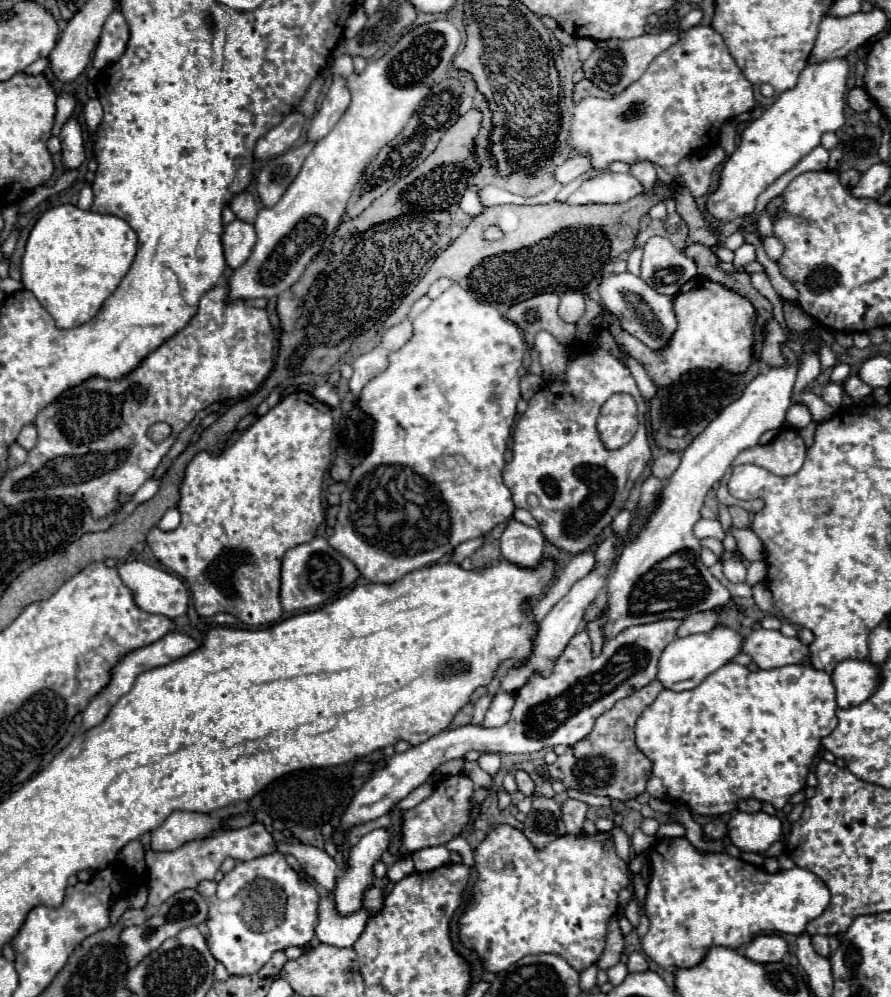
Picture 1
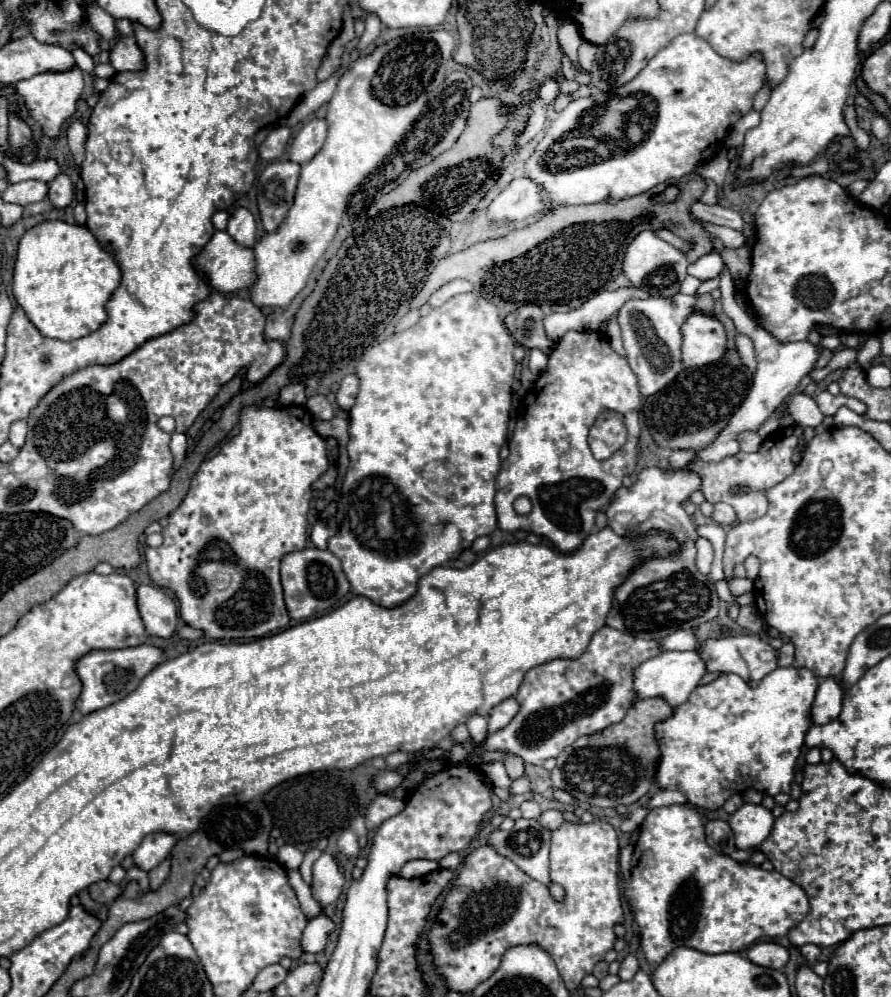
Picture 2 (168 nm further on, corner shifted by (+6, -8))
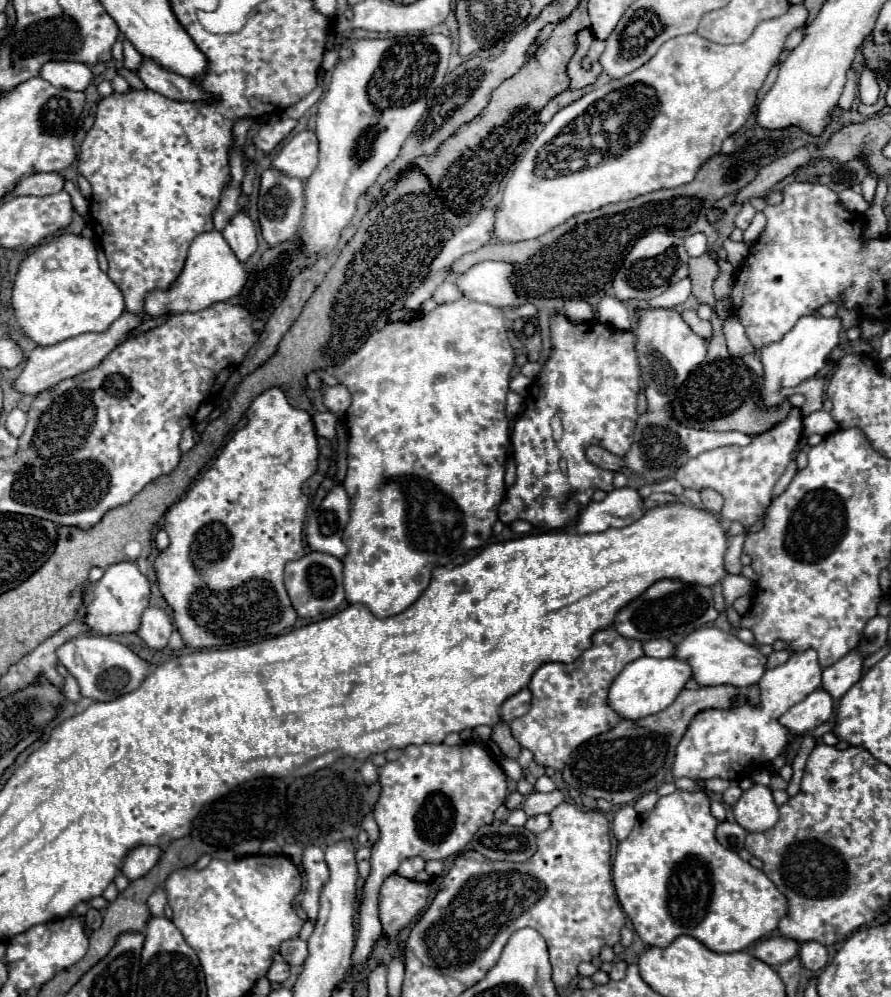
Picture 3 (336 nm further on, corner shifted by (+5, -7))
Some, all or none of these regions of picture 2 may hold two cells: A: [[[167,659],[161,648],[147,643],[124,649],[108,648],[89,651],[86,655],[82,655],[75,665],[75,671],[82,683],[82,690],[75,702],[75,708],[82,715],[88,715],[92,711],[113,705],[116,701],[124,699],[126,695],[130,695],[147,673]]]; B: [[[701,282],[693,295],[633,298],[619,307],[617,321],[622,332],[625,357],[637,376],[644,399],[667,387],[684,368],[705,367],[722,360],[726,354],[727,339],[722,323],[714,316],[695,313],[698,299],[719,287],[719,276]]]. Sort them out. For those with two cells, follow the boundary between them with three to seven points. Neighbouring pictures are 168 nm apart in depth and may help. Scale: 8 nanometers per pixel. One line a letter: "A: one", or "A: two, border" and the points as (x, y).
A: one
B: two, border (694, 313), (692, 312), (681, 324), (681, 352), (685, 367)

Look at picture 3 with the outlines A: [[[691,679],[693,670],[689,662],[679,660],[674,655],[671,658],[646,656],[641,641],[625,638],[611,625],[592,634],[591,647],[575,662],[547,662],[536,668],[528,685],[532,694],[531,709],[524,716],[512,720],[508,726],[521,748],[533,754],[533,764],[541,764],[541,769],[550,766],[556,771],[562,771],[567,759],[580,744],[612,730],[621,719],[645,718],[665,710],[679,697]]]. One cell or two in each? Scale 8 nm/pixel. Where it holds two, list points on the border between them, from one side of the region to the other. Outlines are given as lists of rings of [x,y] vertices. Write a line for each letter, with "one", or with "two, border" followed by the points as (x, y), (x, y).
A: two, border (644, 655), (633, 659), (614, 678), (608, 687), (606, 698), (622, 718)

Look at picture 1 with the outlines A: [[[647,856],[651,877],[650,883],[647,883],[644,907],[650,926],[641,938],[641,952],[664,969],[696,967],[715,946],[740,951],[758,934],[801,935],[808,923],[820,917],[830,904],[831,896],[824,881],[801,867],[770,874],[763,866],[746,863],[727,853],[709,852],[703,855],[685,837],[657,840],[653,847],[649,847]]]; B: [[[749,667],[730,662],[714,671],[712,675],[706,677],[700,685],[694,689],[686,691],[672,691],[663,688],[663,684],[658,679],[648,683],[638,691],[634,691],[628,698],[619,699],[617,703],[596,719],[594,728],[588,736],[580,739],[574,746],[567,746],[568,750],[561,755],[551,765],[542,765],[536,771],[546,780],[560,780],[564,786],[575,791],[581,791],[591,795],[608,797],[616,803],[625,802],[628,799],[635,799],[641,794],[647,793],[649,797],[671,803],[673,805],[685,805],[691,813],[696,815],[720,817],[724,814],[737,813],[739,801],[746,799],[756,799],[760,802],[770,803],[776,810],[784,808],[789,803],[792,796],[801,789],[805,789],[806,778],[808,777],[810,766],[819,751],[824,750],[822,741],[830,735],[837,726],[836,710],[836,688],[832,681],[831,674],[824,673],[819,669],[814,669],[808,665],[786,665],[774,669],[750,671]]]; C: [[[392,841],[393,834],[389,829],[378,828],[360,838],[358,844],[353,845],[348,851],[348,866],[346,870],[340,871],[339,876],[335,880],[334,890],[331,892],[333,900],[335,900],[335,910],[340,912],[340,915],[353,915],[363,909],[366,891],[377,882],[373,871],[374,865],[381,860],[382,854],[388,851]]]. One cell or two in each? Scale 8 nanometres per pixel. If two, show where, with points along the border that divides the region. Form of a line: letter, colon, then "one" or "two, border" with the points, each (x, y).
A: one
B: two, border (663, 688), (638, 715), (634, 724), (635, 745), (650, 762), (645, 792)
C: one

